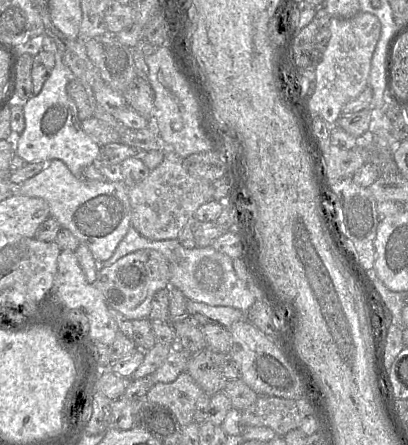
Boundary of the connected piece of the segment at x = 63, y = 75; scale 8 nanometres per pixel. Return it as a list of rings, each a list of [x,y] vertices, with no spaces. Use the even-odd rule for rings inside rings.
[[[57,49],[57,53],[55,53],[55,66],[49,78],[44,83],[41,92],[37,96],[31,97],[27,102],[22,102],[25,118],[25,129],[20,134],[16,155],[27,163],[54,159],[61,160],[67,165],[74,176],[79,179],[85,179],[83,178],[83,169],[98,160],[101,146],[83,131],[76,105],[67,94],[66,86],[73,78],[75,77],[73,77],[70,69],[66,66],[62,58],[58,56]]]

